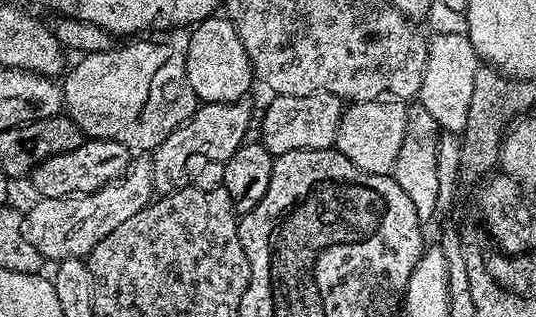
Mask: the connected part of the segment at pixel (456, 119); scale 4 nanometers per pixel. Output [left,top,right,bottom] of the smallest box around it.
[418,34,480,134]

